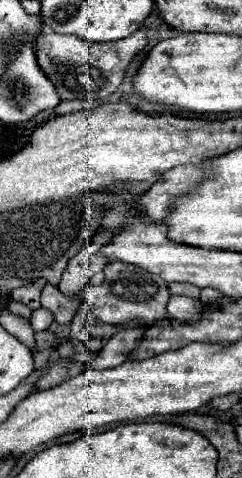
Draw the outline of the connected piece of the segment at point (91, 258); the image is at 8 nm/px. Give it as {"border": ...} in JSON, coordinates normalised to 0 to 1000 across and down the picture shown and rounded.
{"border":[[[438,479],[438,483],[413,483],[380,508],[364,508],[298,546],[281,546],[281,559],[256,575],[256,588],[240,596],[240,605],[264,613],[264,617],[289,617],[322,630],[339,630],[339,621],[322,621],[347,600],[364,596],[364,579],[421,567],[455,542],[430,538],[430,529],[413,525],[421,513],[455,508],[463,504],[463,483],[471,479]]]}

